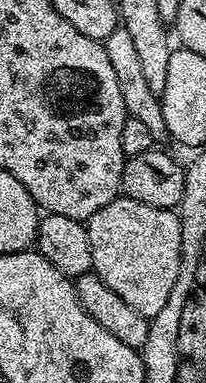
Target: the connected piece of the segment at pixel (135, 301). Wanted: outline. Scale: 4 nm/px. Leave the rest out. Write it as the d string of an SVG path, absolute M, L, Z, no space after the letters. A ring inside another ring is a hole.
M118 196L102 211L88 218L88 234L92 248L92 269L118 295L118 299L130 303L138 315L154 318L170 291L180 270L180 252L182 251L182 227L179 212L170 209L150 207L138 203L126 196Z

